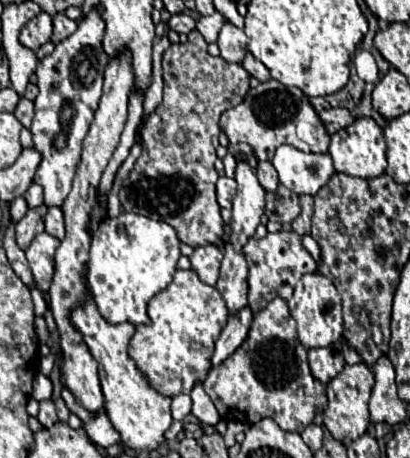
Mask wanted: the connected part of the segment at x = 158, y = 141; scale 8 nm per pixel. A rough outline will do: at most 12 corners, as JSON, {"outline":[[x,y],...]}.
{"outline":[[198,29],[164,53],[124,211],[222,247],[220,115],[250,75]]}

